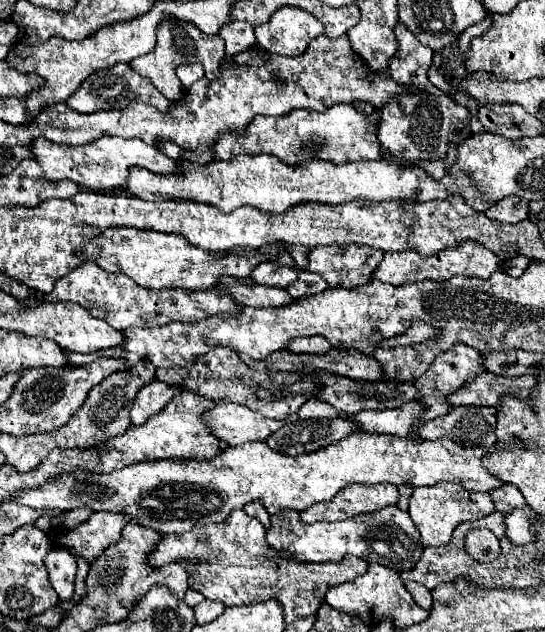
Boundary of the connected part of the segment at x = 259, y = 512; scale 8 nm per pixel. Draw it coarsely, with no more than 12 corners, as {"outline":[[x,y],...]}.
{"outline":[[250,503],[244,511],[270,529],[270,515],[263,505]]}

